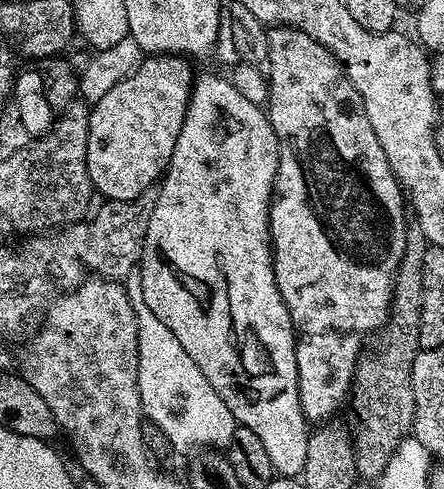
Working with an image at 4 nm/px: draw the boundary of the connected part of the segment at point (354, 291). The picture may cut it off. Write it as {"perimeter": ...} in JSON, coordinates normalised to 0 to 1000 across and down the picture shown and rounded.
{"perimeter":[[[617,53],[604,67],[604,235],[626,284],[626,346],[617,397],[608,403],[608,438],[617,446],[653,442],[644,450],[653,464],[646,491],[626,462],[608,470],[617,558],[662,669],[680,843],[691,861],[734,863],[759,853],[752,849],[768,838],[770,824],[777,818],[782,824],[824,685],[869,669],[878,609],[887,603],[887,562],[914,509],[919,442],[908,436],[914,425],[905,380],[887,362],[865,299],[856,299],[856,282],[838,266],[838,249],[829,249],[802,176],[793,176],[761,121],[721,86],[664,57]]]}

